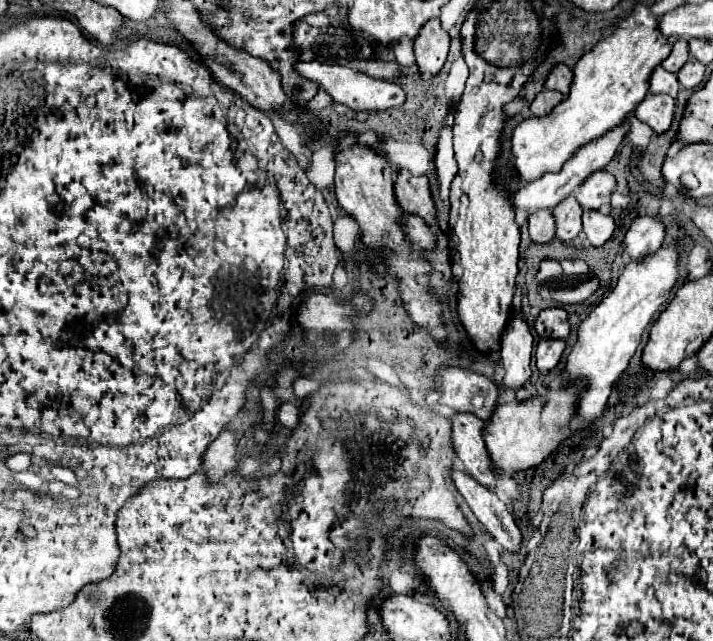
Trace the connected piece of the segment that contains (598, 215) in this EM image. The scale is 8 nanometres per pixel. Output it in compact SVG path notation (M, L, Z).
M602 211L584 213L582 221L584 221L584 233L588 235L588 239L590 239L590 243L592 243L594 247L604 245L604 243L612 237L612 233L614 233L614 229L616 229L616 223L614 223L612 215L610 215L610 213L606 215L606 213L602 213Z

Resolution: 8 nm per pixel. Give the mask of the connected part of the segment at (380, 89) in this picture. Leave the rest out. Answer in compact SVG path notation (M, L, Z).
M318 61L298 63L294 67L306 79L312 79L312 81L320 83L320 87L326 89L332 95L334 103L346 105L354 111L386 111L390 107L400 107L406 101L406 93L400 85L390 83L390 81L382 81L382 79L374 79L374 77L370 77L370 75L358 71L358 69L352 69L352 67L324 65L324 63L318 63Z

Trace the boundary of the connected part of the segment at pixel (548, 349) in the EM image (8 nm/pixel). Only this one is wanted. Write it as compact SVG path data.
M542 339L536 347L536 365L538 369L554 369L560 363L560 357L566 349L562 339Z

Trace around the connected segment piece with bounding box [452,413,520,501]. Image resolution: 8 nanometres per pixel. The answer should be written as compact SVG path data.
M456 413L452 417L452 441L458 459L462 461L464 471L482 483L486 489L500 489L508 501L520 497L516 479L510 473L498 473L488 455L486 443L482 439L484 421L470 413Z

